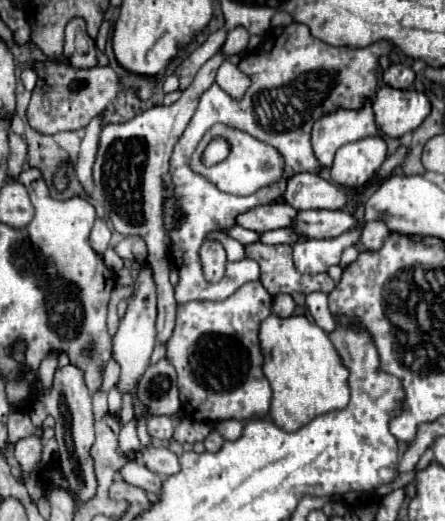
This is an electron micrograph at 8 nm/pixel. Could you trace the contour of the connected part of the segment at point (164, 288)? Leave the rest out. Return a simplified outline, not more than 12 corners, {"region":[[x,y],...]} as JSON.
{"region":[[226,60],[172,106],[104,124],[92,166],[114,228],[148,242],[156,342],[172,338],[162,186],[176,140]]}

